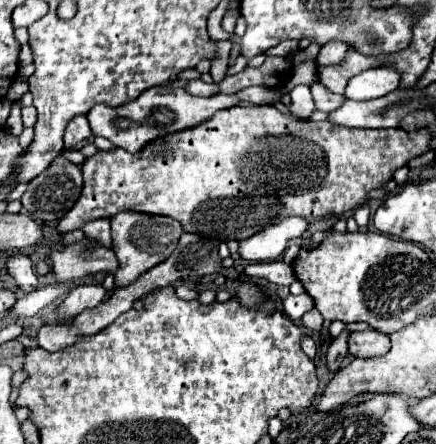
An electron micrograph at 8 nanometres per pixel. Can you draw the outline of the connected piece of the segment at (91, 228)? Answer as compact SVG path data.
M99 218L99 220L91 220L87 222L83 228L87 238L95 240L99 246L105 246L105 248L111 248L111 230L109 230L109 218Z

